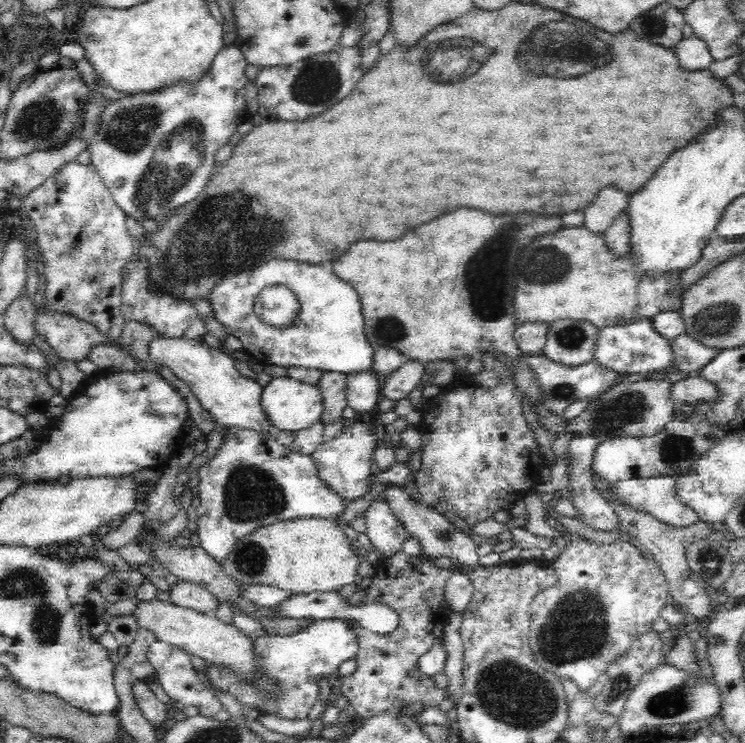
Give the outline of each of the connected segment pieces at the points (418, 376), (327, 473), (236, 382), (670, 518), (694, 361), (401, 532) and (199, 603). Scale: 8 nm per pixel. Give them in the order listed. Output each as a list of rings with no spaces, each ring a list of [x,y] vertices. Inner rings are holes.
[[[405,360],[392,374],[382,379],[381,396],[392,401],[407,398],[422,379],[424,364],[417,360]]]
[[[355,419],[343,427],[340,436],[322,442],[311,454],[311,459],[315,461],[319,479],[323,481],[323,484],[327,484],[328,488],[339,493],[345,502],[354,501],[370,491],[369,480],[375,468],[373,452],[377,447],[377,436],[370,422]]]
[[[160,337],[149,344],[149,359],[160,366],[168,366],[176,378],[186,383],[204,410],[207,410],[220,428],[240,428],[249,431],[268,431],[275,435],[278,430],[264,414],[262,387],[257,381],[246,378],[234,366],[230,353],[208,346],[198,339],[168,339]]]
[[[653,476],[648,479],[626,479],[611,483],[611,492],[615,494],[617,502],[625,504],[634,510],[647,512],[656,520],[669,524],[674,527],[691,526],[699,520],[696,512],[679,499],[678,488],[675,484],[678,482],[676,476]]]
[[[685,333],[673,338],[670,343],[672,354],[675,356],[674,367],[686,374],[690,374],[694,370],[701,370],[720,351],[718,348],[704,346]]]
[[[371,502],[365,510],[366,531],[373,550],[378,554],[395,556],[402,550],[404,540],[409,534],[387,502]]]
[[[178,581],[169,588],[169,596],[172,604],[179,607],[191,608],[196,612],[214,616],[219,601],[202,585]]]

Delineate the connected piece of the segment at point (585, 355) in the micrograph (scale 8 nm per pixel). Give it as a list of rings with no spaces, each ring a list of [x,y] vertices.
[[[556,320],[549,325],[544,355],[571,367],[594,361],[598,332],[599,329],[586,320]]]

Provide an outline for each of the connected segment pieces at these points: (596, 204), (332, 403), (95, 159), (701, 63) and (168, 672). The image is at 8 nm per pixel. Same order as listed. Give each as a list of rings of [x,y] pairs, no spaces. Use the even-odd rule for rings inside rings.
[[[604,188],[598,198],[584,210],[583,227],[590,232],[604,232],[628,204],[628,196],[616,188]]]
[[[322,371],[319,388],[323,397],[323,414],[321,423],[332,424],[342,417],[342,410],[348,406],[346,399],[346,375],[339,372]]]
[[[224,46],[212,60],[212,66],[200,80],[178,80],[172,86],[154,92],[125,93],[117,101],[106,100],[96,124],[96,132],[88,140],[91,163],[111,192],[111,198],[134,220],[164,220],[174,208],[194,200],[212,174],[216,152],[233,143],[236,128],[249,115],[244,102],[246,83],[244,70],[248,61],[236,46]]]
[[[694,34],[687,38],[682,38],[679,44],[672,48],[675,52],[682,68],[689,71],[701,71],[708,69],[708,66],[715,60],[710,56],[710,50],[704,40]]]
[[[157,640],[154,644],[150,645],[150,648],[148,648],[147,659],[154,667],[155,673],[158,676],[157,681],[170,697],[169,700],[171,704],[179,702],[179,704],[184,707],[198,706],[198,715],[205,718],[216,719],[219,721],[231,718],[215,693],[201,683],[199,673],[192,667],[190,655],[187,652]]]

